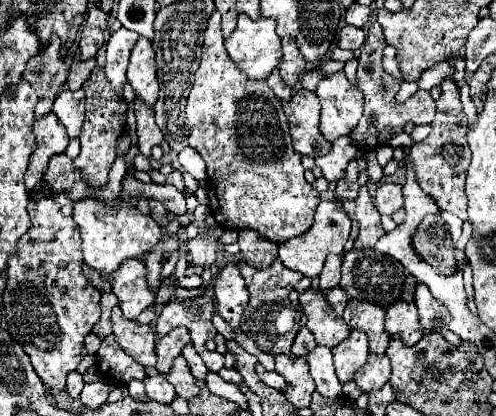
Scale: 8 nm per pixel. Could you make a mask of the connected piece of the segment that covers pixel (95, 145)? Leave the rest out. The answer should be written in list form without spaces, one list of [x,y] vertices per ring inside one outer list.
[[[94,68],[88,82],[84,82],[82,88],[86,92],[86,120],[80,132],[80,144],[82,144],[80,156],[74,160],[74,164],[82,172],[82,180],[86,182],[86,186],[102,188],[106,186],[110,166],[116,160],[116,144],[118,144],[118,136],[124,131],[124,120],[126,120],[120,114],[126,112],[126,106],[124,100],[120,100],[116,92],[110,88],[102,68]]]

